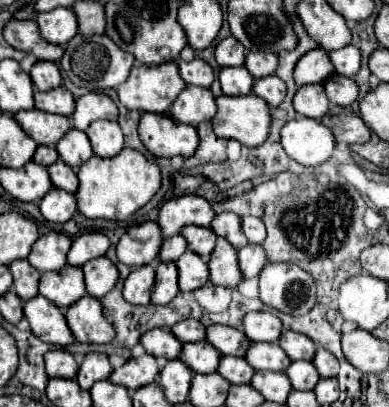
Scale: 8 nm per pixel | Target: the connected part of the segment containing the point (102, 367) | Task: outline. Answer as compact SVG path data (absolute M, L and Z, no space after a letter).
M89 352L83 358L83 364L81 364L79 374L77 374L77 382L83 390L89 390L95 382L107 380L111 372L113 372L113 366L111 366L107 354Z

